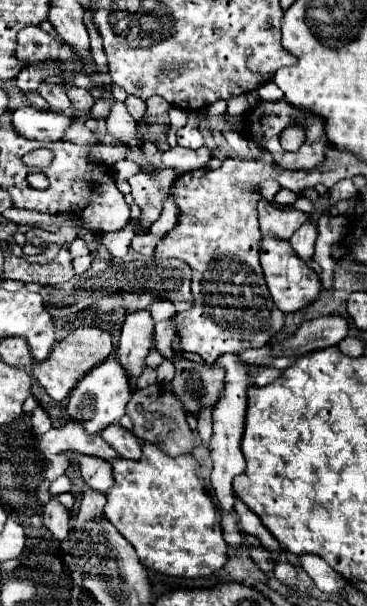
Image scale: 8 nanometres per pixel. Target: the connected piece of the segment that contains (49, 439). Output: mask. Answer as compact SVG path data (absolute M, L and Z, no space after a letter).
M66 422L60 428L54 428L42 436L38 436L38 452L42 456L52 456L60 452L78 452L88 456L98 456L104 460L118 458L118 454L102 440L100 434L86 434L78 422Z

